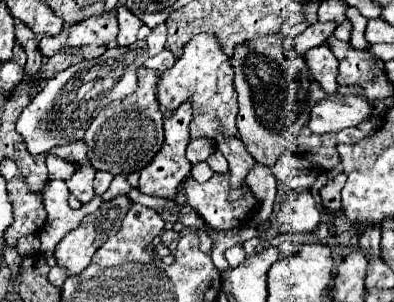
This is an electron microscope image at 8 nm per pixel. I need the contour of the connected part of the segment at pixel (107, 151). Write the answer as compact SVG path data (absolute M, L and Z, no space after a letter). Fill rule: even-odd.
M141 66L137 70L137 78L137 90L131 96L117 100L115 106L103 108L103 112L99 112L95 122L85 132L83 142L87 144L87 158L95 170L111 172L113 176L139 172L163 146L163 112L155 98L157 74L155 70Z

